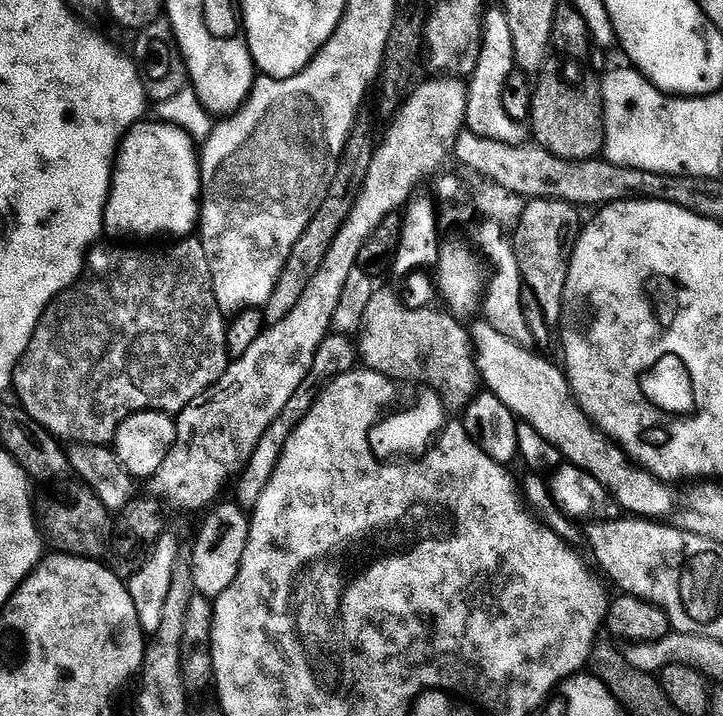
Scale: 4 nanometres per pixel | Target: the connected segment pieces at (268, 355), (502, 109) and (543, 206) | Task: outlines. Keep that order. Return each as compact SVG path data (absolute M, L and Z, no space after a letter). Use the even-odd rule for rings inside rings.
M400 120L390 125L387 131L383 131L372 156L365 182L354 198L349 217L338 231L338 236L334 238L325 260L311 273L311 280L302 292L302 298L298 299L298 304L286 318L282 319L282 322L267 325L258 342L254 342L254 346L250 346L250 350L242 358L229 363L228 369L213 388L194 398L194 402L190 402L190 406L183 408L175 417L176 441L166 454L166 460L162 462L162 466L150 481L152 492L158 499L165 500L170 507L177 508L180 512L203 513L221 499L220 491L227 484L229 487L230 481L239 476L240 471L248 465L258 442L262 442L262 434L270 430L274 418L278 418L286 402L294 398L294 390L302 386L302 378L306 378L306 374L310 374L310 366L314 366L314 354L318 354L318 346L322 346L324 339L332 332L332 315L342 294L342 282L346 282L350 270L356 268L358 250L362 250L366 238L370 238L370 234L378 230L382 218L391 216L406 206L419 185L418 180L434 171L442 162L446 152L445 145L438 140L426 140L419 132L412 132L408 132Z
M489 19L484 25L484 43L477 68L472 72L468 87L468 109L465 118L467 131L478 138L489 139L490 142L506 143L512 147L527 145L530 140L530 128L527 123L510 118L506 114L506 106L502 106L502 86L506 78L516 68L514 58L514 42L510 38L510 26L507 19Z
M533 199L525 206L516 229L510 232L514 258L525 289L532 291L540 316L553 330L561 327L564 318L566 278L576 249L576 239L582 231L582 219L575 203L564 200Z

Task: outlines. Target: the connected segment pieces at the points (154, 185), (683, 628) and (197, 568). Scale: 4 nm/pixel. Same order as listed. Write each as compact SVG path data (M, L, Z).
M163 122L155 123L136 124L120 143L112 170L112 188L108 191L108 201L104 207L104 232L107 235L188 238L197 231L202 199L197 145L181 128Z
M621 518L602 520L587 525L588 544L592 547L592 556L600 563L599 571L609 576L620 587L625 596L658 606L666 614L669 625L677 632L696 633L705 636L706 623L699 615L686 616L682 610L684 594L681 591L681 579L684 576L682 558L684 545L689 543L689 535L679 526L666 525L645 518Z
M217 503L203 517L204 525L201 526L200 533L192 544L192 556L190 555L193 584L197 593L201 597L205 596L208 602L214 602L226 590L230 590L234 578L238 578L238 570L242 566L242 554L246 554L249 517L239 504L224 503Z

